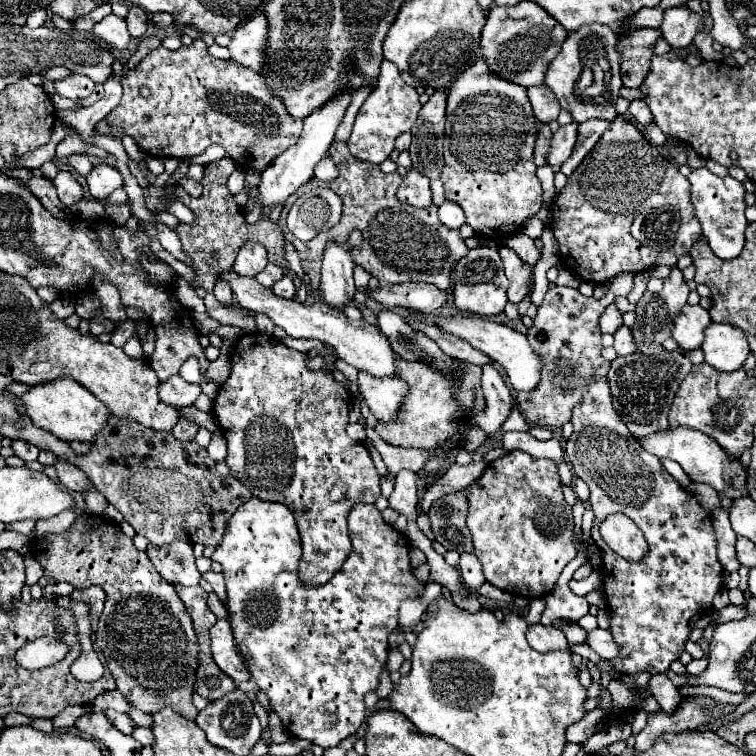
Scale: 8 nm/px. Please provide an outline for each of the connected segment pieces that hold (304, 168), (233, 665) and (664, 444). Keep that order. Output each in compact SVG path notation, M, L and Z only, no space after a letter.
M343 92L341 96L333 98L327 104L327 108L321 108L321 110L313 112L313 116L309 116L303 122L303 134L299 136L297 144L291 146L289 150L285 150L285 154L277 156L273 160L273 166L269 164L265 168L263 178L261 178L261 186L259 186L259 198L261 198L261 204L265 206L265 210L271 210L273 206L285 202L299 186L303 186L305 182L311 180L313 168L325 156L325 152L329 150L329 146L333 142L333 136L335 136L335 130L337 130L339 122L343 120L343 114L345 114L345 108L349 106L349 102L351 102L351 92Z
M217 620L217 624L211 628L211 652L215 664L235 682L245 682L249 680L249 670L245 668L241 656L237 654L235 642L233 642L233 632L229 628L227 620Z
M667 428L643 436L639 438L639 442L647 452L655 454L657 458L675 460L691 480L711 484L717 492L723 492L729 484L733 484L733 488L743 488L745 484L745 470L741 468L739 460L729 460L729 456L721 452L721 446L717 446L715 440L709 440L709 436L697 432L695 428Z

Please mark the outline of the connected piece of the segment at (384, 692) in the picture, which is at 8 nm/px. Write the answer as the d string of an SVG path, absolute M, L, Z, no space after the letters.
M385 665L380 674L380 683L379 687L376 690L376 694L379 699L385 699L391 693L392 690L393 683L390 678L390 673Z

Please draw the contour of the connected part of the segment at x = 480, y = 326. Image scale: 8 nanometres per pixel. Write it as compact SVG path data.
M441 316L441 318L437 318L437 324L439 324L439 328L467 340L473 348L481 350L491 360L501 364L501 368L505 368L505 374L507 374L509 384L513 386L513 390L531 392L531 390L537 388L543 362L537 356L537 352L531 348L531 344L527 342L525 334L515 332L513 328L509 328L505 324L497 324L493 320L479 318L479 316Z

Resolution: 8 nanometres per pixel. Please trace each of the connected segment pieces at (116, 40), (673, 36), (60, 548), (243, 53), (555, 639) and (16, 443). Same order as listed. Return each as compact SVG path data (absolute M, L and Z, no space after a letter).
M109 14L101 22L97 22L93 26L93 32L101 40L105 40L107 44L111 44L115 50L125 50L127 44L129 44L129 40L131 40L131 36L127 32L125 20L123 18L117 18L115 14Z
M687 6L669 8L663 14L661 36L675 50L687 48L693 42L693 36L697 34L697 26L701 20L703 20L703 16L697 12L691 12Z
M93 514L77 516L69 530L61 534L45 534L43 538L33 540L29 548L31 548L31 556L35 556L41 562L49 578L55 578L57 582L69 582L75 588L101 586L105 590L107 610L99 620L95 642L103 652L105 662L117 682L117 690L135 708L147 714L159 712L163 708L173 708L183 718L195 720L199 710L193 706L191 696L195 692L193 682L195 682L195 672L199 664L197 662L199 644L193 630L193 622L181 598L177 596L175 588L161 578L161 574L155 570L147 554L137 550L133 546L133 540L127 538L115 522Z
M263 14L255 16L247 24L241 24L231 40L231 60L253 68L261 68L261 48L265 46L265 32L267 32L267 20Z
M531 624L527 628L527 642L537 652L551 652L551 650L569 650L569 642L565 640L565 634L555 626L543 626L543 624Z
M13 440L13 446L11 448L15 450L15 456L19 456L25 462L37 460L37 456L39 456L39 448L33 448L31 444L25 444L21 440Z

